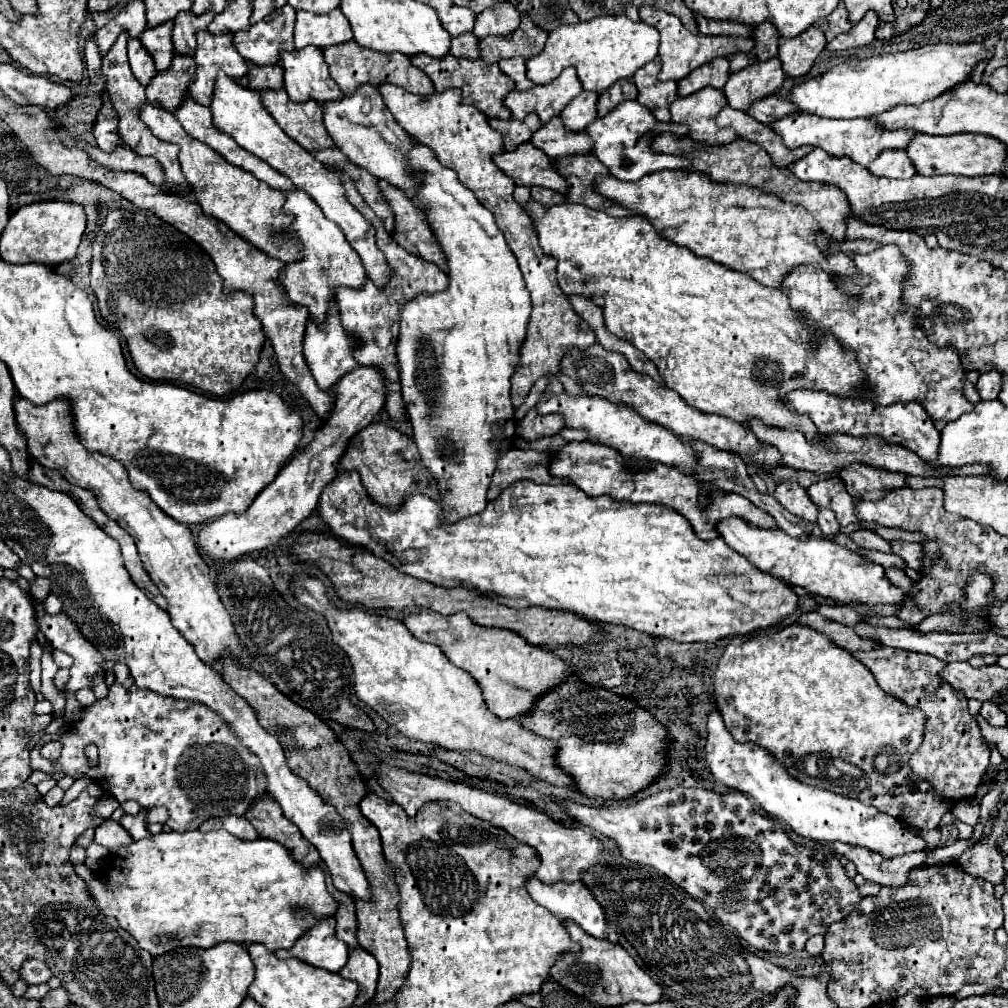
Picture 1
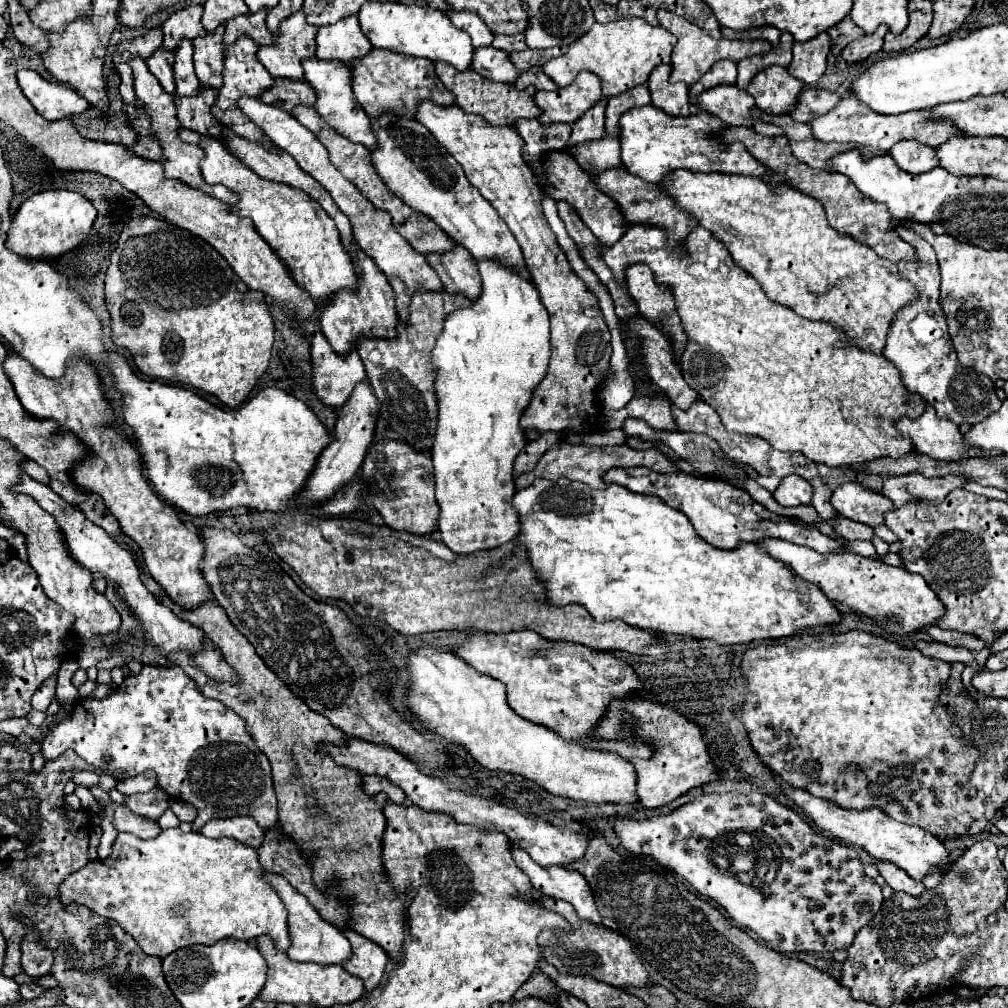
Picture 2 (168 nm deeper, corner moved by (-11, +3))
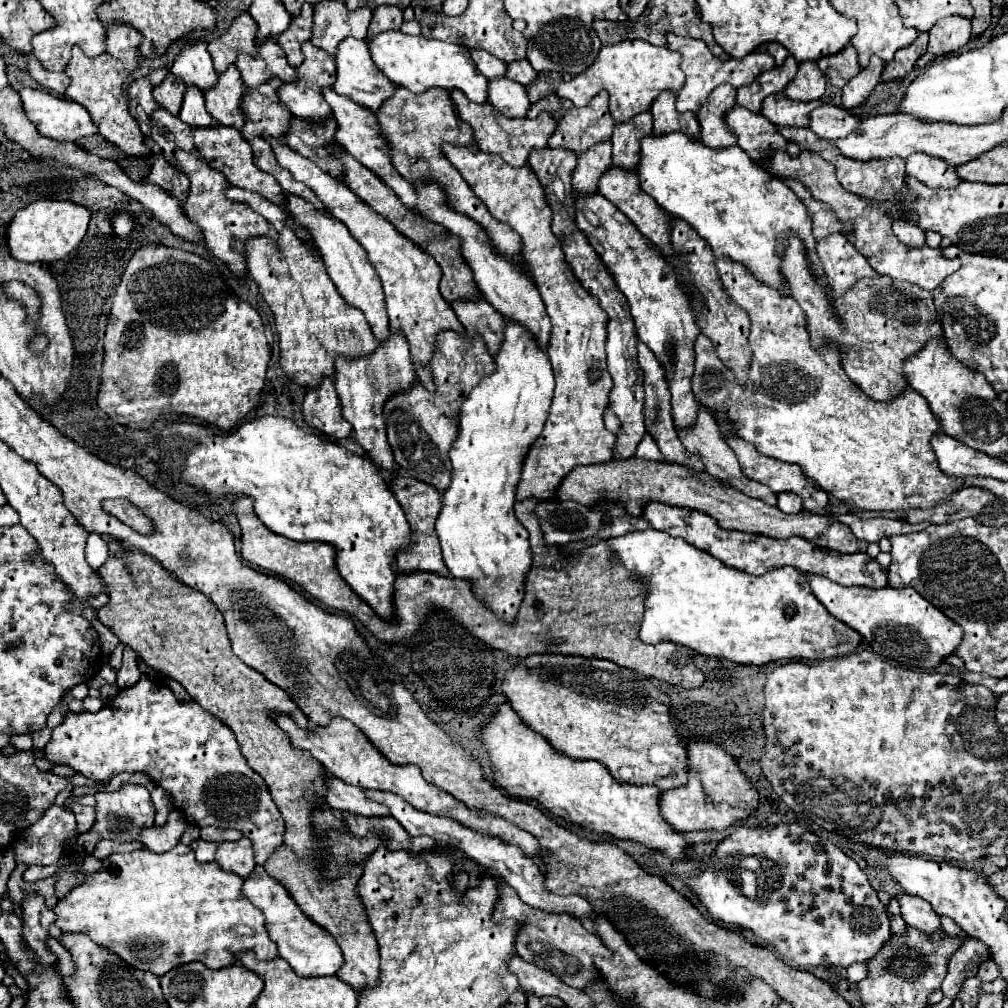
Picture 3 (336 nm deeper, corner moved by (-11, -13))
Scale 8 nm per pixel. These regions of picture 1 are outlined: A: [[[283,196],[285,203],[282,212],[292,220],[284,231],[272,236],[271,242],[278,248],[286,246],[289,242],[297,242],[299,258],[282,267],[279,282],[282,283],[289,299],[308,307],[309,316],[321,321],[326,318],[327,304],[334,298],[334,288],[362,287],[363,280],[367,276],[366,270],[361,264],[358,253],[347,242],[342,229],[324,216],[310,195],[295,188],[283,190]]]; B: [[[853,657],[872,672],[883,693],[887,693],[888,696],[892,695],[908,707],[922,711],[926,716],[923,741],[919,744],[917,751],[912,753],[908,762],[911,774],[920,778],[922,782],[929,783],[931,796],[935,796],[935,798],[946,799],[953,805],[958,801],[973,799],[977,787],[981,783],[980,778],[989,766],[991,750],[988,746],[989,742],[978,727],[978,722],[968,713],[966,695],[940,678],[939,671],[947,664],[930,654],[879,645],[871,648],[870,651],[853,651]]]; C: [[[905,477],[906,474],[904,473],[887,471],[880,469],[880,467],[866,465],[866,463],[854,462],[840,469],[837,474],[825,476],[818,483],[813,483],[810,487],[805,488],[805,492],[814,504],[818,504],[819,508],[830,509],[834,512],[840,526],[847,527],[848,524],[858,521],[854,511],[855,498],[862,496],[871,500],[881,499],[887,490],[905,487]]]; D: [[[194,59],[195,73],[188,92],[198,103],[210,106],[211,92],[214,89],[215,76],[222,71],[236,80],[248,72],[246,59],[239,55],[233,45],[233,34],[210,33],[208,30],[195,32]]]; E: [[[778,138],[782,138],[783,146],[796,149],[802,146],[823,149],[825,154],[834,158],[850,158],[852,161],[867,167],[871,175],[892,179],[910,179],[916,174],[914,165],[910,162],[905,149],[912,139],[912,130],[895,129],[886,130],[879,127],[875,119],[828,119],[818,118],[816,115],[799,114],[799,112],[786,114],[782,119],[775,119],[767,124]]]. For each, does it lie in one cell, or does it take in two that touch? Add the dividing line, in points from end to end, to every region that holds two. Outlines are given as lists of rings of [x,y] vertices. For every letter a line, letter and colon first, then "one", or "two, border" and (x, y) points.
A: one
B: one
C: two, border (837, 473), (845, 489), (855, 497)
D: one
E: two, border (904, 150), (884, 150), (867, 168)

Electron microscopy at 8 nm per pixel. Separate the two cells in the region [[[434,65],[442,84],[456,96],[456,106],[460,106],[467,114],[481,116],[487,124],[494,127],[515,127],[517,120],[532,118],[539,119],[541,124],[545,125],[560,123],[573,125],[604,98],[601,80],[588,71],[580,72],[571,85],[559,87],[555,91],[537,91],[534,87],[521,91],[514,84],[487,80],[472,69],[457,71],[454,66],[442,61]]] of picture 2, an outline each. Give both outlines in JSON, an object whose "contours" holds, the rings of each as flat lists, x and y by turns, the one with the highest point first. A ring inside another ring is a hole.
{"contours":[[[445,62,434,63,435,71,442,84,456,96,456,106,460,106,463,112,481,116,487,124,494,127,515,127,520,119,538,119,542,110,535,101,537,89,528,87,518,90,514,84,498,83,487,80,472,69,457,71,457,68]],[[583,71,571,85,536,93,535,101,542,110,538,119,545,125,573,125,603,98,601,80,592,72]]]}

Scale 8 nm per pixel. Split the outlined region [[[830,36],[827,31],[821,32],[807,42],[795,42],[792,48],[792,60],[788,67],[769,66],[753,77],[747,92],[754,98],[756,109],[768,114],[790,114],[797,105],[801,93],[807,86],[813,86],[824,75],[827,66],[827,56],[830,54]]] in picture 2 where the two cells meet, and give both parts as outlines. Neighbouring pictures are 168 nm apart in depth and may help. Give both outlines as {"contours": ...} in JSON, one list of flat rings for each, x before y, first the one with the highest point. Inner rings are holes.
{"contours":[[[827,31,807,42,796,41,792,48,792,60,787,67,789,75,801,80,806,86,813,86,826,71,830,50,830,36]],[[769,66,753,77,747,92,754,98,756,109,768,114,790,114,807,86,789,75,787,67]]]}

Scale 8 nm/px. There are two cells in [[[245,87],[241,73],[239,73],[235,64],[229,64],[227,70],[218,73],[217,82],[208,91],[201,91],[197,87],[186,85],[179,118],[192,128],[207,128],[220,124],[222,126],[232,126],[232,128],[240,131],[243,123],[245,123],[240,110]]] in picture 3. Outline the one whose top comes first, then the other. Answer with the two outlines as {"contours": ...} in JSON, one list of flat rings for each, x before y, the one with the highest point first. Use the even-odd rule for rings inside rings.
{"contours":[[[229,64,227,70,218,73,214,87,202,91,207,112,218,124,241,130,245,120,240,103,245,87,235,64]],[[186,85,179,118,192,128,218,126,217,120,207,112,201,89]]]}

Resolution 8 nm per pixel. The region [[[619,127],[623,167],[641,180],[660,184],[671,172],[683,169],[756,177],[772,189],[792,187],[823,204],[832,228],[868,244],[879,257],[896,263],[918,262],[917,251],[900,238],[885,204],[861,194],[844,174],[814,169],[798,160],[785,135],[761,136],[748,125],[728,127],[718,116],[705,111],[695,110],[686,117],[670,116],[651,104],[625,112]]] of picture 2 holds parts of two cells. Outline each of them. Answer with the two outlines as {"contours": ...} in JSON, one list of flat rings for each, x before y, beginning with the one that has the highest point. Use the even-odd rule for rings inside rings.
{"contours":[[[648,104,647,106,632,108,621,115,619,127,620,137,618,137,618,140,621,146,621,161,623,167,628,170,629,173,633,173,633,176,641,178,641,180,660,184,671,172,683,169,697,173,737,174,756,177,762,182,765,182,765,184,768,184,772,189,777,187,790,187,785,174,766,168,761,162,754,159,754,156,747,151,747,147,745,147,742,142,734,141,732,143,726,143,720,141,718,135,722,134,728,125,725,124,723,120,718,119,718,116,710,114,710,112,695,110,690,116,686,117,670,116,670,114,661,111,660,108]],[[746,125,727,127,722,134,718,135,718,139,726,143,742,142,747,147,747,151,754,156,754,159,757,159,766,168,785,174,790,187,819,200,825,207,827,221,830,222,832,228,868,244,879,257,896,263,918,262,917,251,914,251,908,242,900,238,900,234,896,231,894,218,890,217,885,204,877,203,861,194,857,186,844,174,837,173,832,169,828,171,814,169,798,160,793,156,787,136,761,136,752,129,752,126]]]}

